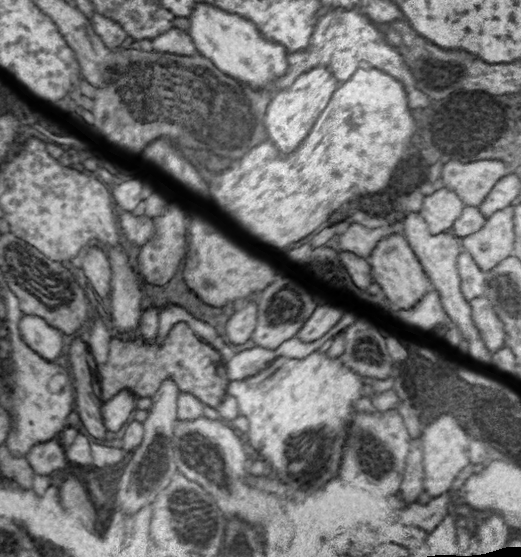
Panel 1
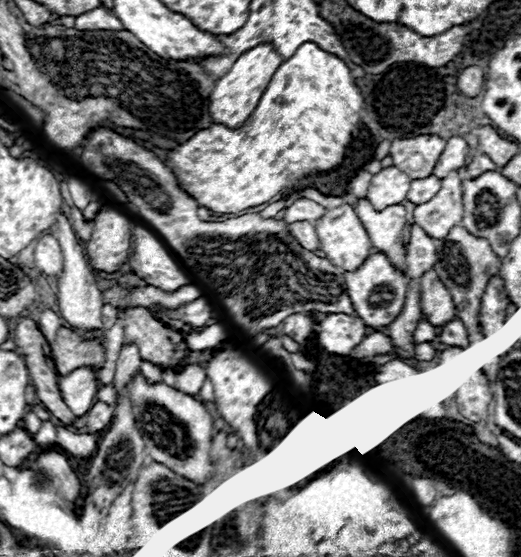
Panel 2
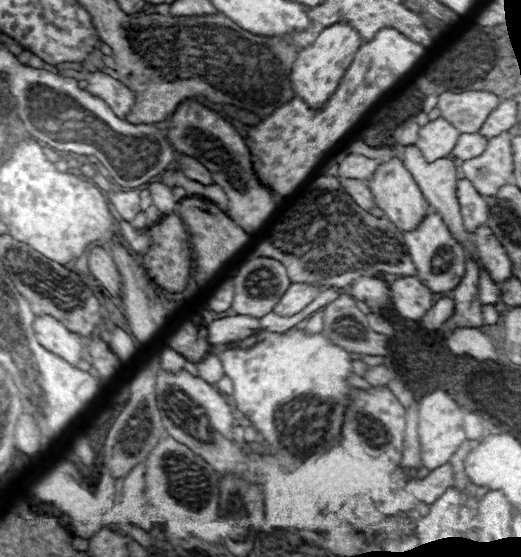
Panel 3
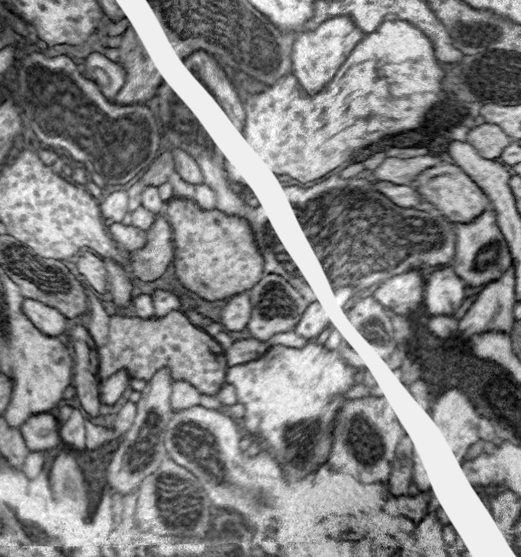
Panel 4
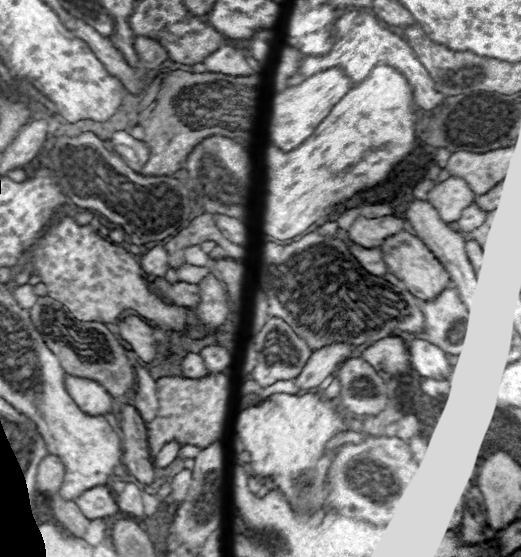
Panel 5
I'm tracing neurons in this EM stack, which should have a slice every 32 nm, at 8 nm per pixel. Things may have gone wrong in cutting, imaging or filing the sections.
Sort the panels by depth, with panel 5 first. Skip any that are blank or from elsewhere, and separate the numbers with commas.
5, 4, 1, 3, 2

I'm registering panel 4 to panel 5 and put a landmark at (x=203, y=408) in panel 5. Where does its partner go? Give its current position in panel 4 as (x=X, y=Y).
(x=150, y=344)

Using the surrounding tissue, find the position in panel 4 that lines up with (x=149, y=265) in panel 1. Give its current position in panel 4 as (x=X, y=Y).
(x=139, y=265)

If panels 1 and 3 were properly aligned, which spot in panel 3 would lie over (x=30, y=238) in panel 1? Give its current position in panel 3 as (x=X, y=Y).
(x=33, y=240)

